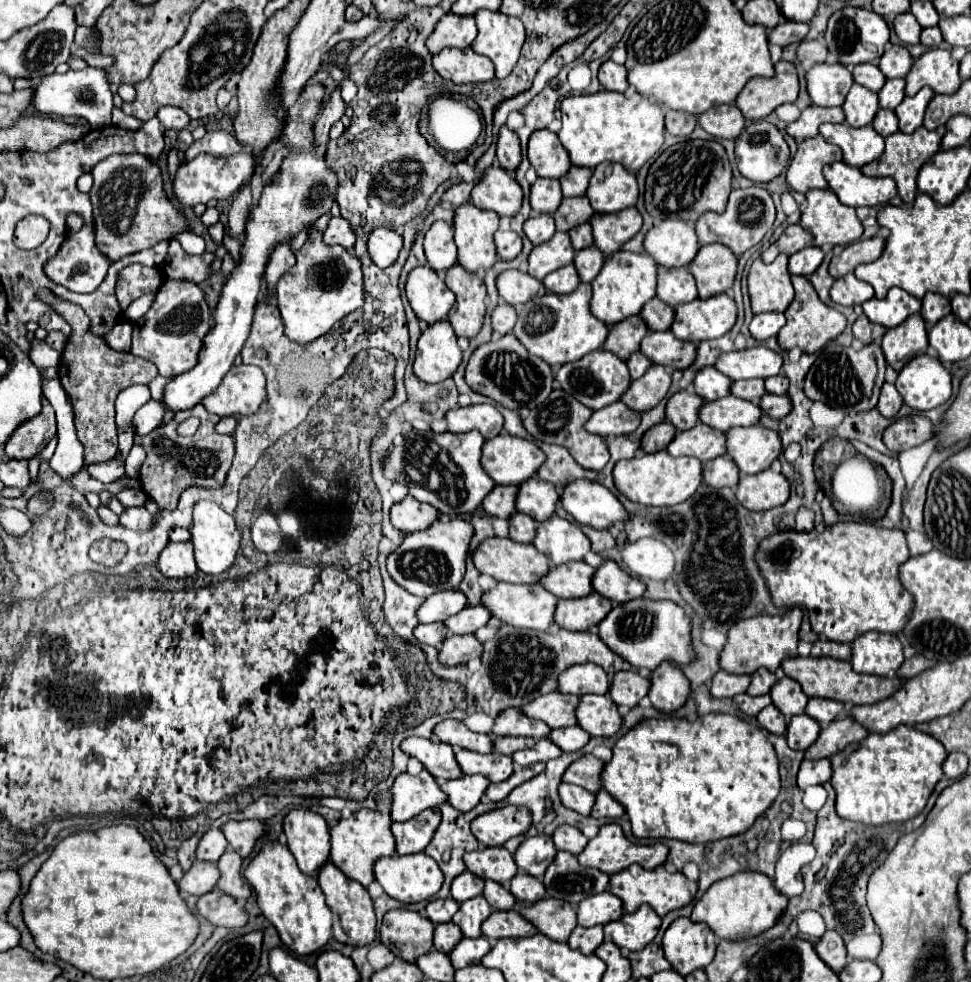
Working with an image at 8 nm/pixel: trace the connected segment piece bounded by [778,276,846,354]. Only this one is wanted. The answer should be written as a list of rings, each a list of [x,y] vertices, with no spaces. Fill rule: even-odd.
[[[792,276],[792,284],[794,284],[794,290],[796,290],[796,298],[792,300],[788,310],[784,312],[788,322],[786,322],[786,326],[778,334],[778,344],[782,346],[782,350],[790,350],[790,348],[798,346],[798,348],[802,348],[802,352],[812,354],[812,352],[820,350],[826,342],[834,340],[838,334],[844,332],[846,318],[844,318],[844,314],[840,314],[838,310],[826,306],[818,298],[818,294],[816,294],[816,290],[814,290],[814,286],[810,284],[808,278]]]

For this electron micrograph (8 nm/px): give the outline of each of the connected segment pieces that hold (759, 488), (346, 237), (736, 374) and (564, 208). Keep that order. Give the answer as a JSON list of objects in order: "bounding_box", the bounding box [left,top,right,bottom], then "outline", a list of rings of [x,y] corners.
[{"bounding_box":[736,470,790,512],"outline":[[[764,470],[754,476],[742,476],[738,482],[736,498],[752,512],[770,510],[786,504],[790,498],[790,482],[786,476],[772,470]]]},{"bounding_box":[324,216,356,248],"outline":[[[342,216],[332,218],[324,232],[324,242],[326,244],[342,244],[344,248],[354,248],[356,234],[352,232],[352,224],[348,220],[344,220]]]},{"bounding_box":[716,346,782,380],"outline":[[[766,346],[746,348],[742,352],[728,352],[716,360],[716,368],[732,380],[770,378],[780,374],[782,356]]]},{"bounding_box":[554,196,594,232],"outline":[[[578,196],[578,198],[564,198],[560,208],[554,214],[556,220],[556,230],[558,232],[568,232],[574,226],[580,226],[584,222],[588,222],[592,218],[594,210],[588,202],[586,196]]]}]

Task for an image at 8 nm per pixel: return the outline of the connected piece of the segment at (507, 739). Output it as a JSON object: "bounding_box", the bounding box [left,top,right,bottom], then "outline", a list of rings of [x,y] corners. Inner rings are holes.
{"bounding_box":[494,736,536,756],"outline":[[[498,736],[494,740],[494,750],[500,752],[500,754],[506,754],[506,756],[512,756],[514,752],[518,750],[524,750],[524,748],[532,748],[536,744],[534,738],[516,738],[516,736]]]}

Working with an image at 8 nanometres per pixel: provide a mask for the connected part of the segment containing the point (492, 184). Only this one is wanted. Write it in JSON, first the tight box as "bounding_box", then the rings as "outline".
{"bounding_box":[472,166,522,218],"outline":[[[500,166],[486,170],[484,178],[472,190],[472,204],[482,210],[492,210],[498,216],[512,218],[520,212],[522,206],[522,188],[520,184],[504,172]]]}

